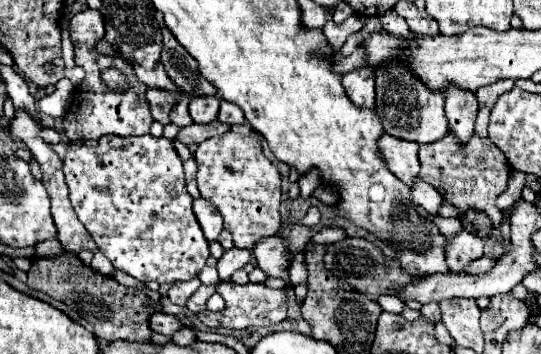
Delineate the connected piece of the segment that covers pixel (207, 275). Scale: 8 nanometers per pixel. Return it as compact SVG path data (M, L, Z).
M204 266L204 268L198 272L198 280L200 280L202 284L216 284L216 282L220 282L218 272L216 272L214 266Z

